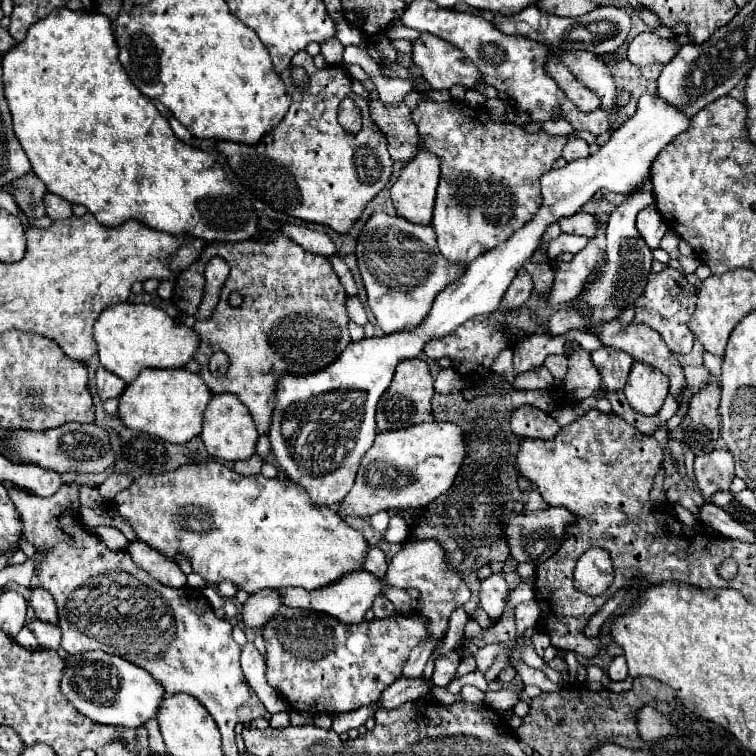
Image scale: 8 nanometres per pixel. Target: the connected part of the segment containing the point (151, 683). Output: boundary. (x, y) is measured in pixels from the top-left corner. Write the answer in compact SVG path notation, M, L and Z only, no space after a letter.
M86 651L64 659L66 667L60 681L62 695L88 719L104 725L124 725L138 727L144 725L150 717L156 717L158 703L164 697L162 685L150 677L150 673L134 667L126 659L104 651Z

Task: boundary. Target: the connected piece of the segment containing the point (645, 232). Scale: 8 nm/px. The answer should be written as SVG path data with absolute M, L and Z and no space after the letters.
M650 205L650 207L646 207L646 209L642 209L642 211L638 213L636 229L638 229L638 233L644 237L644 241L648 243L648 247L654 249L654 247L660 245L660 239L662 239L662 235L666 233L668 225L664 223L662 215L658 213L658 209L656 209L654 205Z

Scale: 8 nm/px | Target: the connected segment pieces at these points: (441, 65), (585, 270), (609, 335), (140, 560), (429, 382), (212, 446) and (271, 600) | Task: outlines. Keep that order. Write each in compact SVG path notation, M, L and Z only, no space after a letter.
M422 33L412 41L412 65L422 71L422 77L434 89L450 89L456 83L474 89L478 83L478 71L462 59L462 51L454 51L450 43L436 35Z
M598 217L594 219L596 219L596 235L588 241L588 245L582 251L578 251L572 261L558 262L556 265L554 285L546 299L550 307L568 303L574 295L578 295L578 291L582 291L582 279L586 279L586 275L590 275L590 271L594 269L594 263L602 259L602 251L606 247L604 239L606 225Z
M618 321L610 323L610 327L602 327L602 331L598 331L598 337L604 345L622 349L634 359L642 359L644 363L658 367L670 381L670 395L678 401L678 405L682 403L684 391L688 387L686 375L674 353L666 347L662 337L654 329L646 325L630 325L628 329L620 329Z
M138 539L130 541L126 551L130 553L136 567L142 567L152 579L158 579L162 585L168 585L168 587L186 585L186 575L180 571L180 567L176 563L162 559L162 555L158 555L158 551L154 551L152 547L146 547L146 543Z
M408 359L398 363L394 379L390 383L390 387L384 391L380 403L378 403L378 411L376 411L376 425L378 431L388 431L388 429L404 429L416 423L424 423L424 421L432 421L432 409L430 409L430 401L434 395L434 379L428 371L428 363L422 359Z
M214 393L206 411L204 411L204 423L200 433L206 451L222 461L238 461L248 459L254 453L254 445L258 439L258 431L254 427L254 421L250 419L250 413L242 405L242 401L232 393Z
M262 589L248 597L242 605L242 617L248 627L264 627L282 607L282 593L278 589Z

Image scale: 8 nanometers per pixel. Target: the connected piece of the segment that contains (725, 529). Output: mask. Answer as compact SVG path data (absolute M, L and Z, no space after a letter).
M706 503L700 507L700 519L706 527L710 527L712 531L730 537L730 539L740 539L740 541L754 541L754 531L748 531L746 527L742 527L738 521L734 521L724 509L716 507L714 503Z

